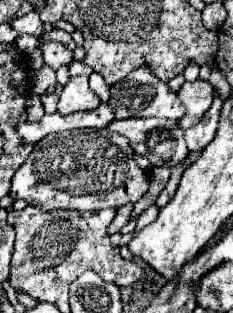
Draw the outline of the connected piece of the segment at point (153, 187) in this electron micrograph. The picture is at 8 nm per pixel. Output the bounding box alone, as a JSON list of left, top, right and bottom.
[132,167,170,219]

